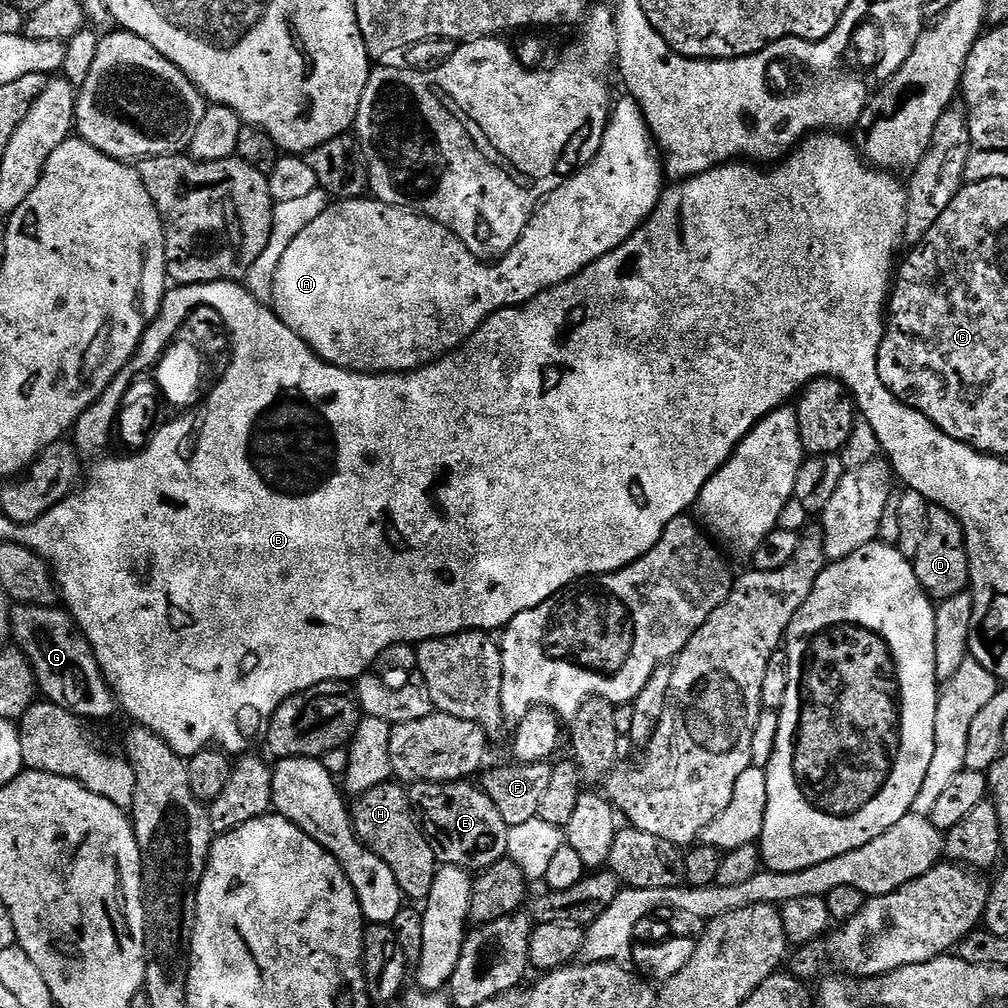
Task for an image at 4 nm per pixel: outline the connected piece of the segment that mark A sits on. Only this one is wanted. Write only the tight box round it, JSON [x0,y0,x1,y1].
[271,94,666,372]

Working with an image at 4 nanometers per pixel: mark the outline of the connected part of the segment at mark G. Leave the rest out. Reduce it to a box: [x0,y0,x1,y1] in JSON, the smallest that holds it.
[12,604,118,722]

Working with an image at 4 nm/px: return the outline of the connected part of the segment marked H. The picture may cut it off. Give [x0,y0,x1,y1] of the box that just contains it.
[351,782,438,902]

